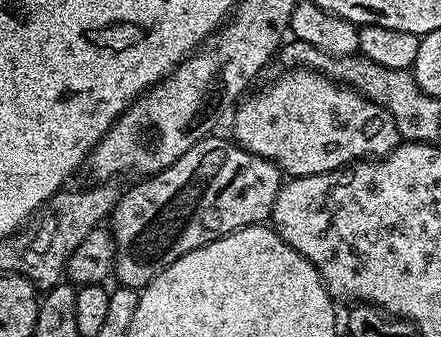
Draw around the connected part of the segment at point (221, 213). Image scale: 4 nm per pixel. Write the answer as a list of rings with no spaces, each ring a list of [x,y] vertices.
[[[210,135],[204,137],[191,151],[187,151],[171,167],[146,176],[138,185],[122,192],[117,198],[117,205],[111,214],[111,228],[117,263],[115,277],[121,285],[138,291],[145,288],[165,270],[166,265],[175,263],[187,251],[195,251],[207,243],[235,232],[246,229],[248,225],[260,225],[273,216],[273,204],[283,184],[283,174],[275,163],[247,151],[232,139]]]

